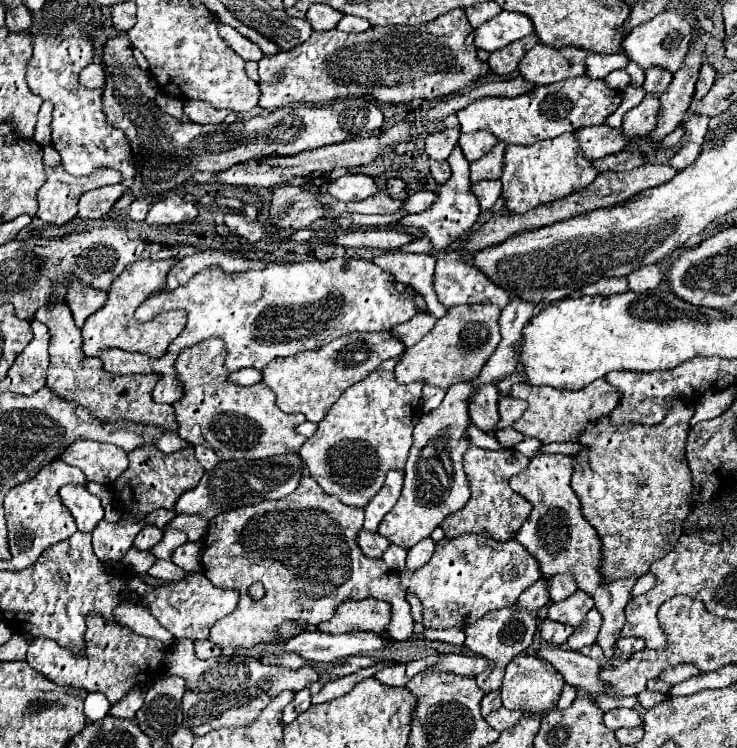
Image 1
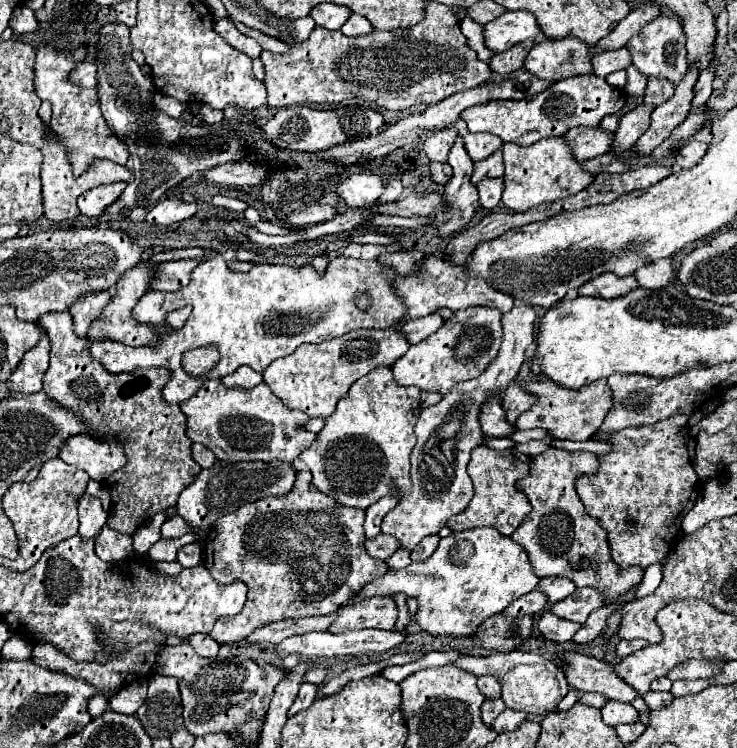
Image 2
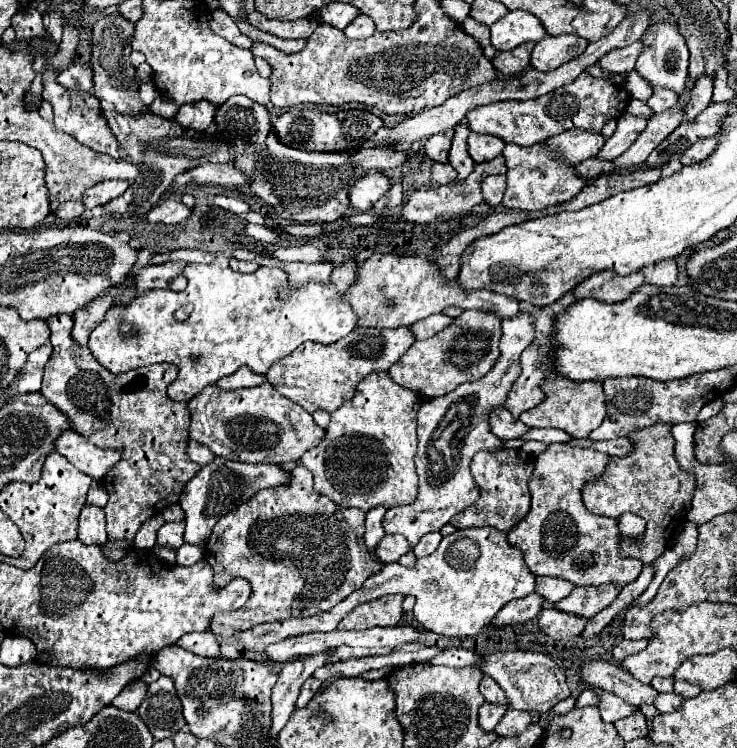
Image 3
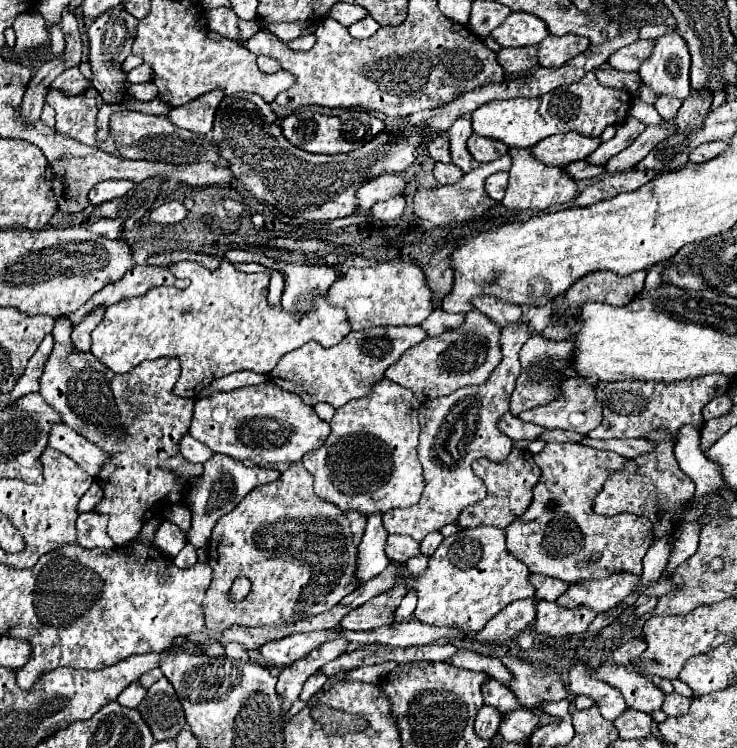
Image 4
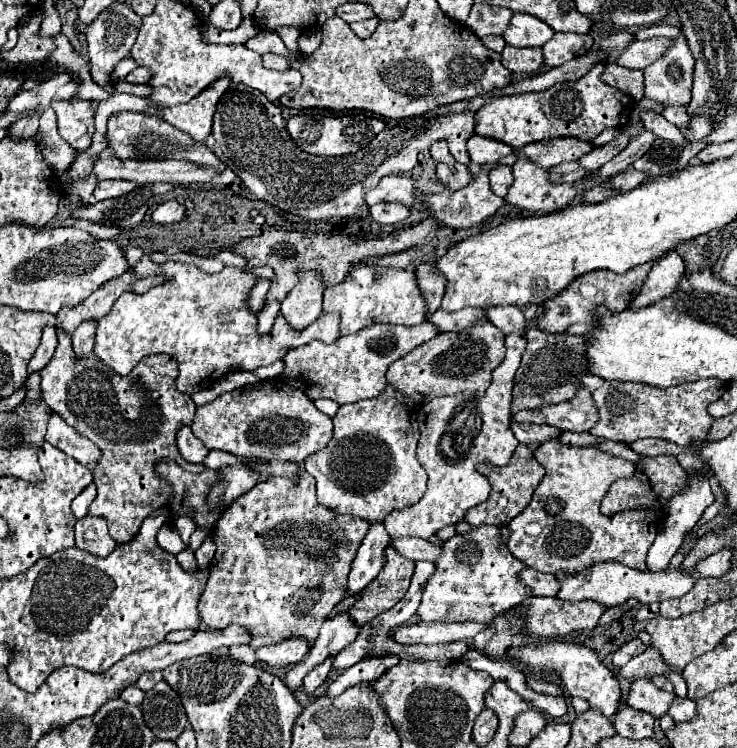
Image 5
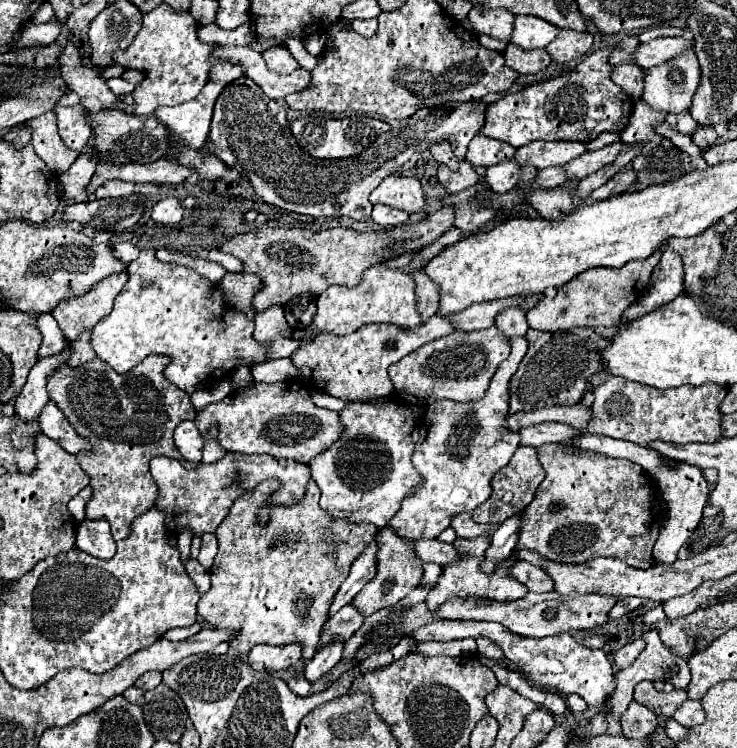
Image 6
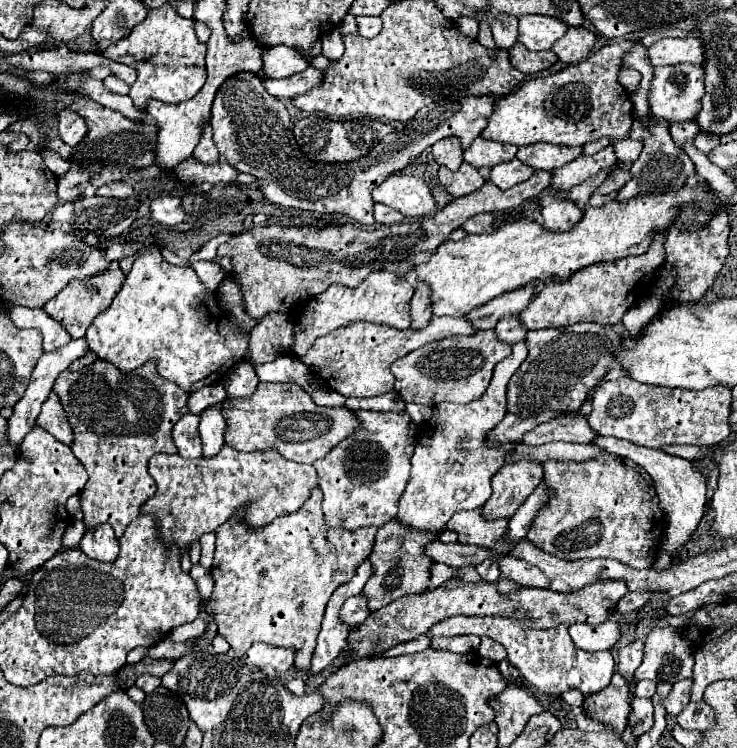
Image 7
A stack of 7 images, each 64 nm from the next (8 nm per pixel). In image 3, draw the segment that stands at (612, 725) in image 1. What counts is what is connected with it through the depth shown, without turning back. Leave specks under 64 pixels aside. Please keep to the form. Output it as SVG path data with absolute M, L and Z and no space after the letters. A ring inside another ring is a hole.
M594 688L594 692L600 694L600 714L602 714L602 720L604 722L616 722L616 720L622 720L626 716L632 716L638 708L632 708L630 704L626 704L624 700L620 700L618 696L612 696L610 692L604 692L600 688Z

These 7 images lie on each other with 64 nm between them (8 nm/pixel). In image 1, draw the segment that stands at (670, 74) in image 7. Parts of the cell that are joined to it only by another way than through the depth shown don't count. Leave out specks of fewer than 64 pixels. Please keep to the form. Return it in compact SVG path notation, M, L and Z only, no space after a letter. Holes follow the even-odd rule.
M664 10L658 16L654 16L652 20L638 24L628 38L624 40L624 52L628 54L630 60L634 60L636 64L640 64L644 70L650 66L658 66L658 68L666 68L670 72L676 72L682 62L684 62L684 54L688 50L692 38L692 22L686 20L684 14L674 12L674 10Z

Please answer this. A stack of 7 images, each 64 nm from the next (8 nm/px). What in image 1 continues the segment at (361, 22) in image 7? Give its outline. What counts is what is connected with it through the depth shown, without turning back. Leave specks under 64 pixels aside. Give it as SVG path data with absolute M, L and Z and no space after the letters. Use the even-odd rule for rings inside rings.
M344 16L336 28L342 30L342 32L362 32L362 30L368 30L370 24L368 24L368 20L364 20L364 18Z

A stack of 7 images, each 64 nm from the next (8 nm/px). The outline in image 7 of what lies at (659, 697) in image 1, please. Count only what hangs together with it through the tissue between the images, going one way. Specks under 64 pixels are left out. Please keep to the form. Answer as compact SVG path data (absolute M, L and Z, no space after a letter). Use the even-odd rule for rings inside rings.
M690 702L678 716L676 722L686 730L704 732L714 722L714 710L706 702Z

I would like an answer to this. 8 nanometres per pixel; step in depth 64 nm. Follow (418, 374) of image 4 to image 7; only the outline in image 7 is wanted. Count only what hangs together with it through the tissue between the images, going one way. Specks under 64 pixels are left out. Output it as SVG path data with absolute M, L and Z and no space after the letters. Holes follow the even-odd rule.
M494 330L476 332L472 336L450 336L440 342L430 342L390 366L396 378L394 390L406 402L418 402L424 406L434 406L438 402L458 402L468 404L478 400L492 378L494 366L510 354L510 344L496 340Z

